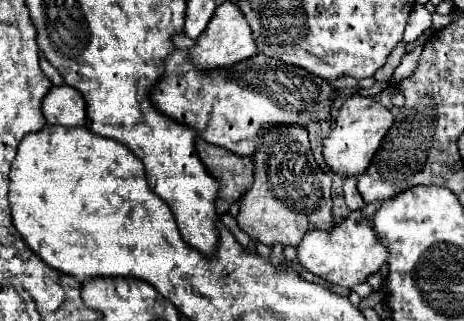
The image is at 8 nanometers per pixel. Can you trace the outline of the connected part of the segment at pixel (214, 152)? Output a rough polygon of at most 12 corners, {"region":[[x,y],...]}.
{"region":[[196,138],[208,174],[220,184],[216,212],[222,216],[250,188],[248,156]]}

